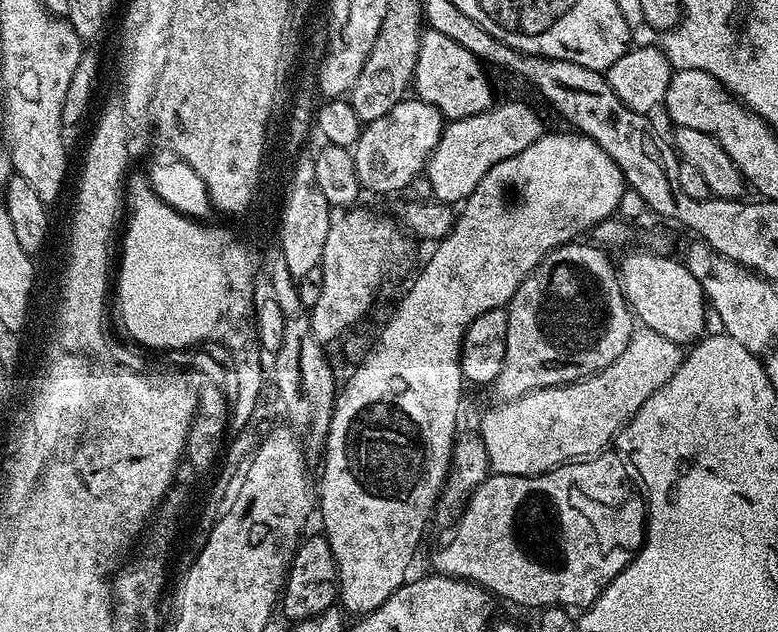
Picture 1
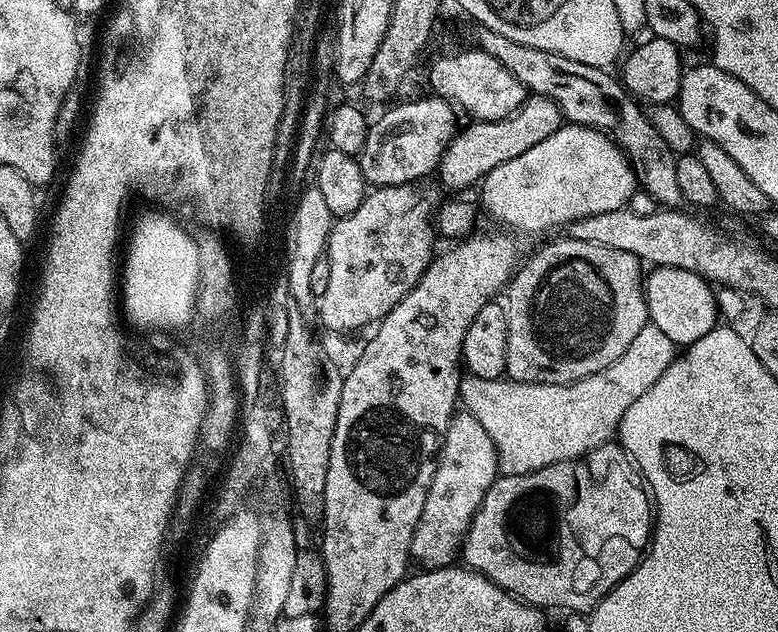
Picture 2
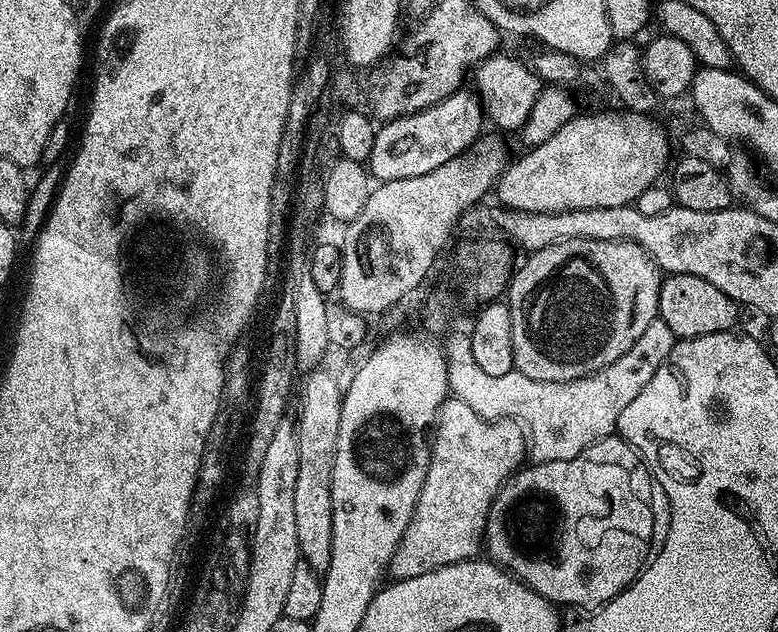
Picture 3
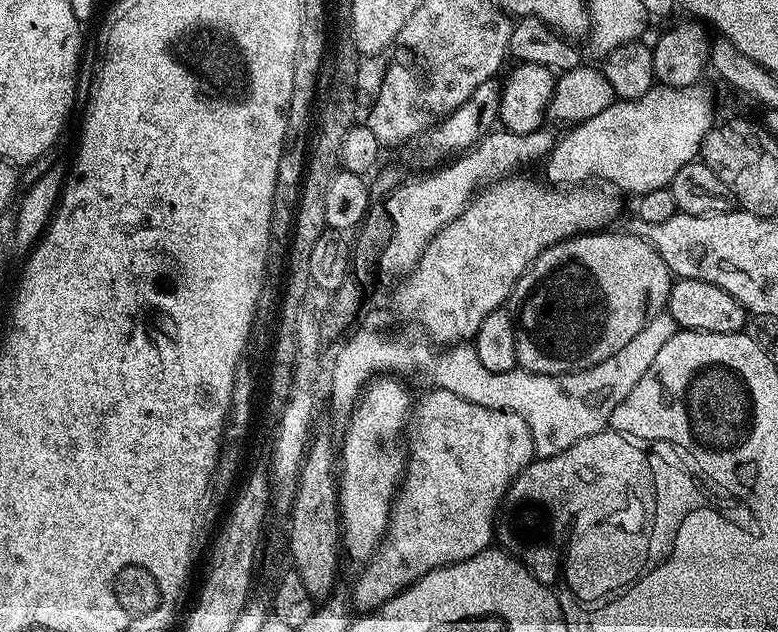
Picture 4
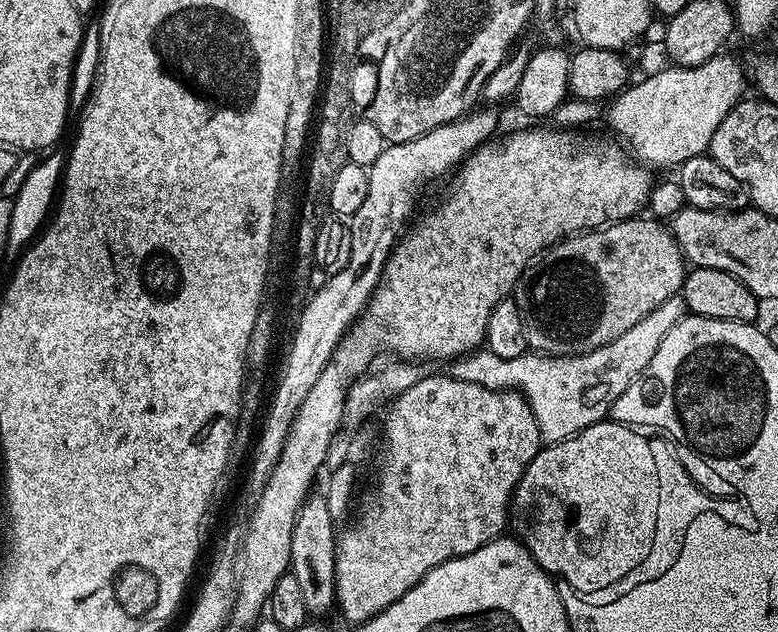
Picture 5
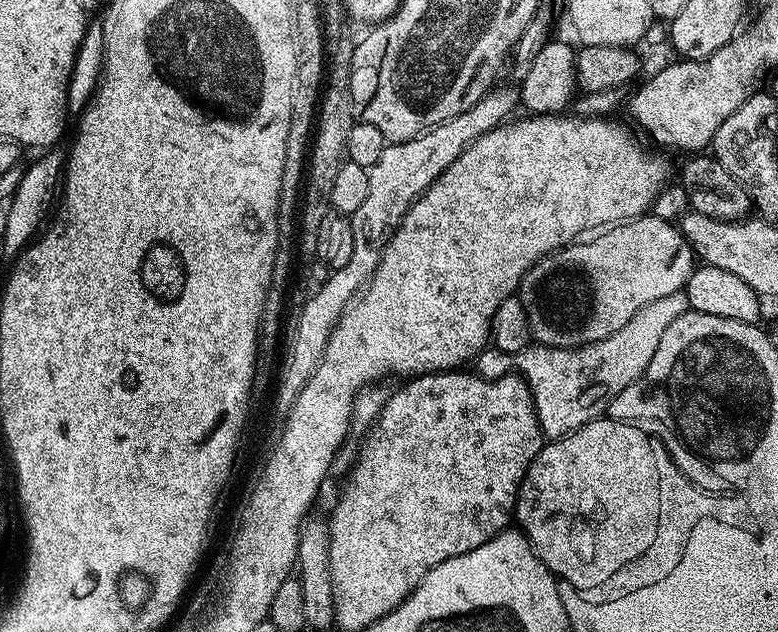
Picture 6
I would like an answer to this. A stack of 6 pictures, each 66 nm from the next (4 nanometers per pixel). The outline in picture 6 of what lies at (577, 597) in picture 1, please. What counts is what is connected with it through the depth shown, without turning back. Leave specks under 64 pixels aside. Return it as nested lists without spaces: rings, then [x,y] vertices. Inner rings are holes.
[[[597,418],[589,424],[583,424],[578,430],[568,433],[566,436],[553,439],[545,443],[544,447],[534,458],[534,462],[528,467],[524,481],[520,483],[520,492],[516,495],[516,510],[514,520],[519,531],[527,536],[532,549],[536,551],[540,561],[548,567],[559,579],[566,582],[575,581],[575,585],[592,585],[596,581],[604,579],[612,566],[624,557],[629,557],[634,550],[639,550],[645,545],[653,531],[653,523],[656,521],[656,468],[652,468],[652,452],[648,452],[648,444],[644,444],[644,439],[649,435],[643,427],[632,422],[622,420],[609,420],[607,418]]]

